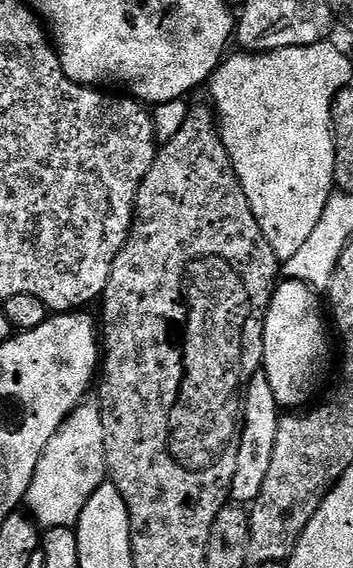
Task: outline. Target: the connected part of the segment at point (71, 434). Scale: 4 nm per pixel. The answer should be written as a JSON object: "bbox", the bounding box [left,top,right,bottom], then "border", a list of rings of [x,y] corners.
{"bbox":[26,403,105,530],"border":[[[96,403],[88,404],[79,405],[65,419],[62,427],[58,427],[54,439],[46,443],[42,459],[38,459],[38,467],[32,476],[26,505],[29,505],[27,508],[31,516],[45,530],[74,527],[90,495],[94,495],[94,491],[98,491],[98,487],[105,484],[104,432],[100,406]]]}

